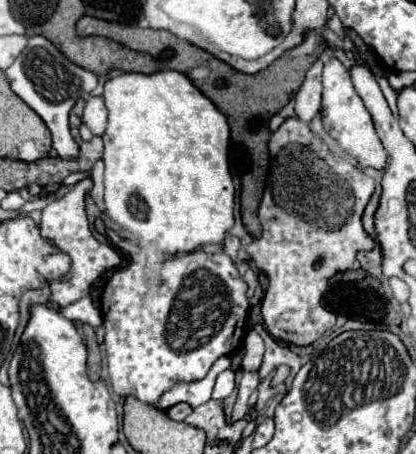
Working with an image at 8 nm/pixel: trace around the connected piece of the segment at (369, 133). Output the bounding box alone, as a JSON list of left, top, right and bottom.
[320,58,388,170]

